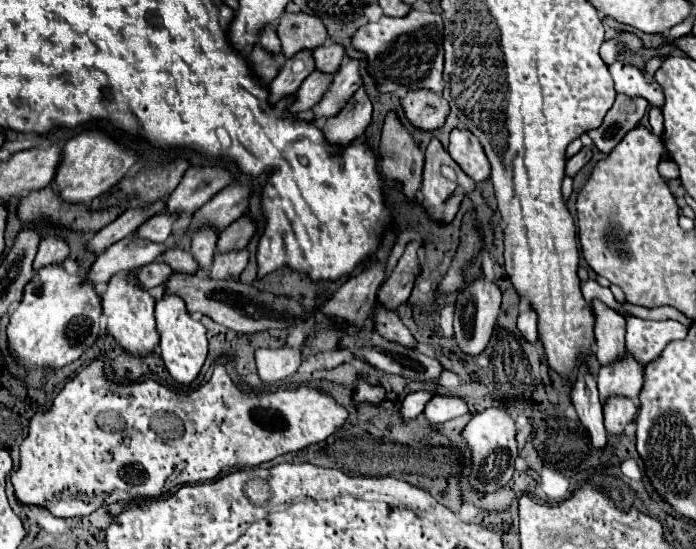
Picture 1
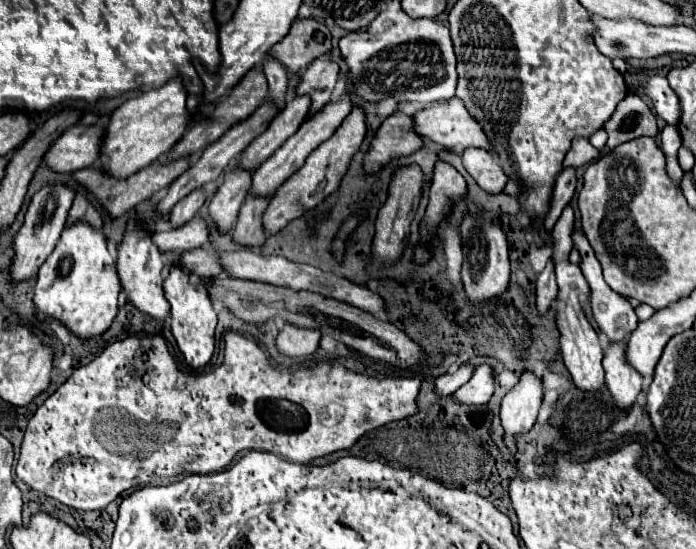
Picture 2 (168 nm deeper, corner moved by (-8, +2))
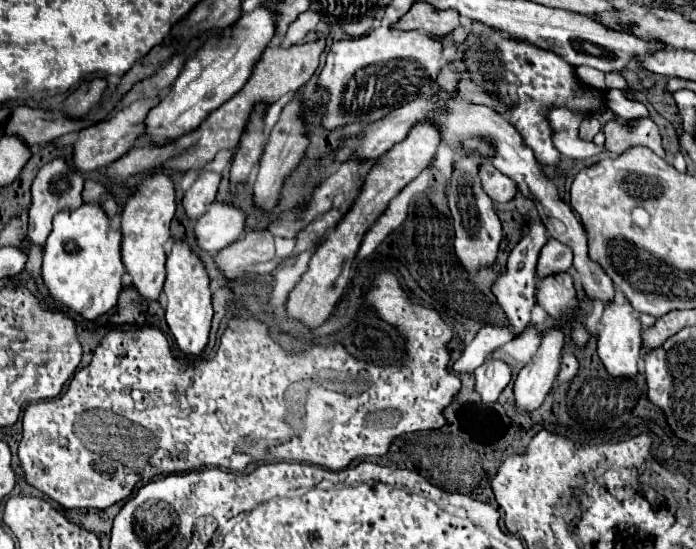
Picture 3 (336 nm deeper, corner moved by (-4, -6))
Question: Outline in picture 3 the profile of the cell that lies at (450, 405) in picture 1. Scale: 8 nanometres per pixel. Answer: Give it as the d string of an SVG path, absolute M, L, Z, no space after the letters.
M488 360L480 368L476 368L474 390L480 394L482 404L492 404L498 400L500 392L510 382L510 366L500 360Z

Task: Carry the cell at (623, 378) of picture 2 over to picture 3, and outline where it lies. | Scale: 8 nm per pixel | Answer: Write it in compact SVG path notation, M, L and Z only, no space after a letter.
M618 296L610 306L604 308L602 314L602 332L598 336L598 356L614 378L636 378L638 374L638 360L640 360L640 320L634 316L634 310L628 306L628 302Z

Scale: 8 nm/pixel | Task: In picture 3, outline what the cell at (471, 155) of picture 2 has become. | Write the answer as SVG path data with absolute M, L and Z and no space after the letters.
M484 162L478 166L478 176L482 182L482 188L486 190L486 194L494 200L494 202L510 202L516 194L516 184L500 174L492 164Z

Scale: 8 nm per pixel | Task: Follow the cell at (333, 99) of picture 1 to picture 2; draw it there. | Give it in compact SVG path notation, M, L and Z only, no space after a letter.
M344 94L338 102L326 104L316 116L312 116L312 118L306 120L306 122L302 122L302 126L298 128L298 132L292 134L292 136L284 142L284 146L280 146L280 148L276 150L276 154L272 154L272 156L254 172L250 194L266 196L266 194L274 192L278 186L282 186L282 182L284 182L288 176L292 176L298 168L302 168L302 164L304 164L304 160L308 158L308 154L310 154L320 142L328 140L328 138L334 134L334 130L342 124L342 120L350 114L350 110L352 110L352 104L350 104L348 96Z

